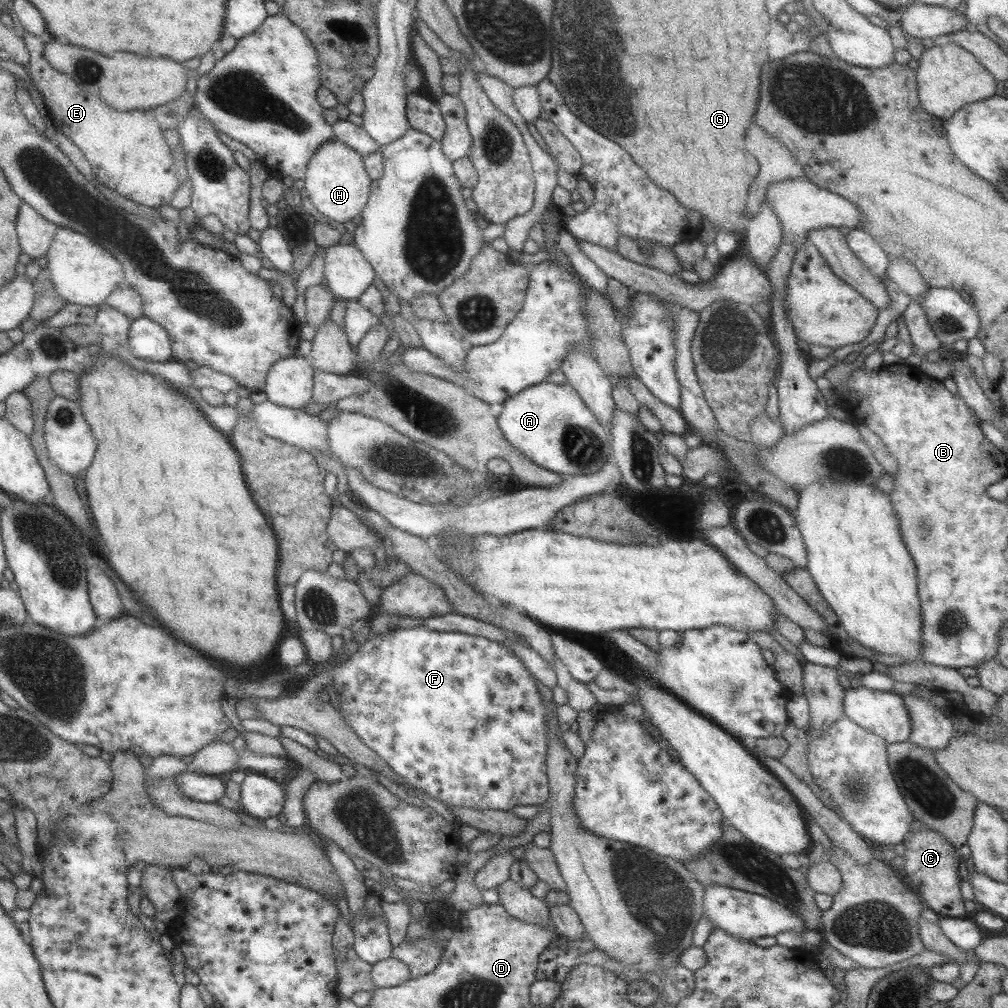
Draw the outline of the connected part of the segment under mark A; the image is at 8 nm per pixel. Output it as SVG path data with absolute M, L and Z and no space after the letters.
M543 381L521 390L502 403L502 411L496 417L496 421L503 436L513 448L519 450L533 464L560 475L595 474L601 470L608 459L612 458L612 442L607 428L587 408L587 405L579 398L579 394L576 394L568 383L552 384Z

